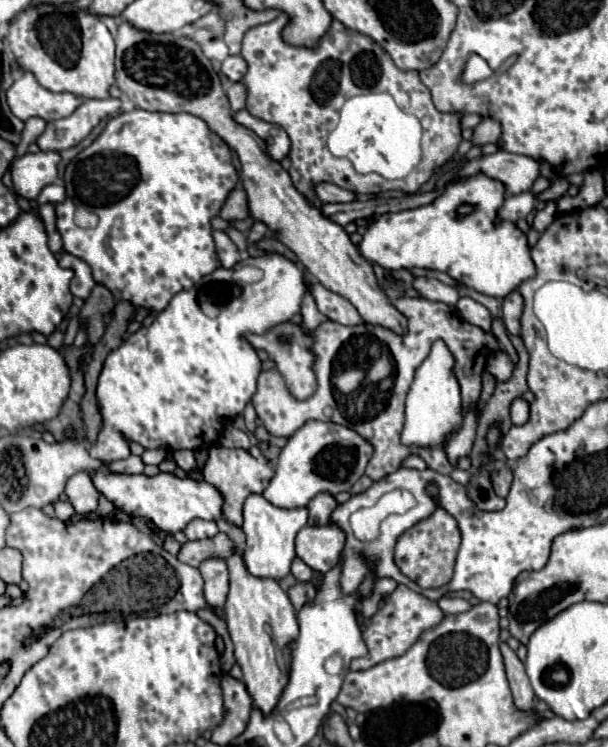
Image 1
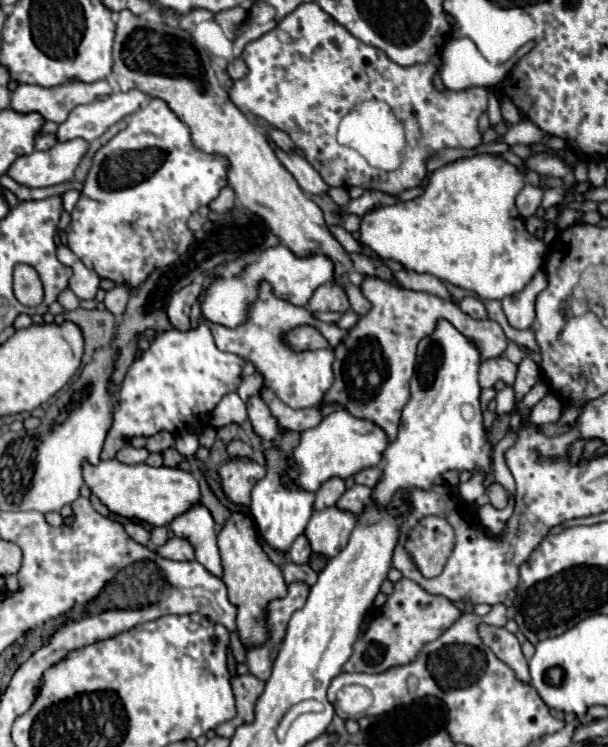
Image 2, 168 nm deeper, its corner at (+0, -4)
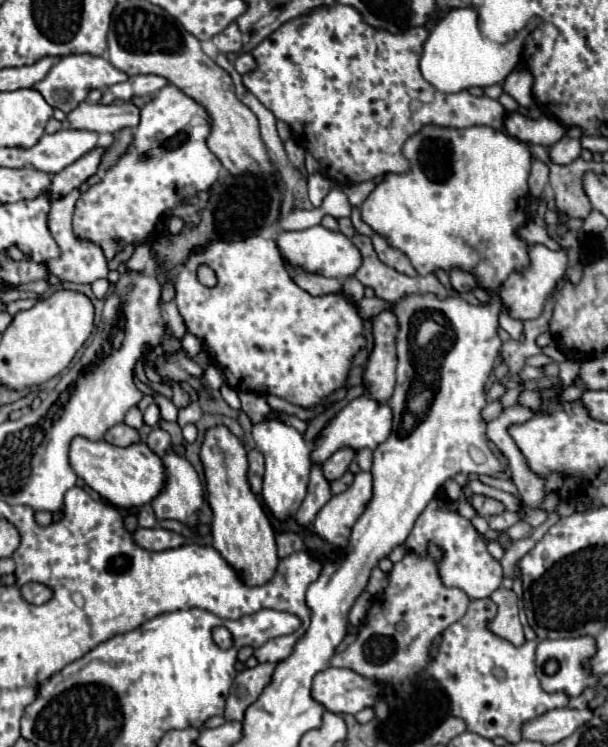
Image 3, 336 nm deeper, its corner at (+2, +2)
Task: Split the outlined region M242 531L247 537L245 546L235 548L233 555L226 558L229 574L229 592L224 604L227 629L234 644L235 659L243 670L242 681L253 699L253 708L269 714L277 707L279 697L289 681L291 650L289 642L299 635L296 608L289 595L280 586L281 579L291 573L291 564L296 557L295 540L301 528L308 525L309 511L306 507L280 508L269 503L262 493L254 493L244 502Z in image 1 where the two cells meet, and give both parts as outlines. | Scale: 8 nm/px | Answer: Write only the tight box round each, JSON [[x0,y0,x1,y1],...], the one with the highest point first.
[[241,493,308,581],[224,548,299,714]]

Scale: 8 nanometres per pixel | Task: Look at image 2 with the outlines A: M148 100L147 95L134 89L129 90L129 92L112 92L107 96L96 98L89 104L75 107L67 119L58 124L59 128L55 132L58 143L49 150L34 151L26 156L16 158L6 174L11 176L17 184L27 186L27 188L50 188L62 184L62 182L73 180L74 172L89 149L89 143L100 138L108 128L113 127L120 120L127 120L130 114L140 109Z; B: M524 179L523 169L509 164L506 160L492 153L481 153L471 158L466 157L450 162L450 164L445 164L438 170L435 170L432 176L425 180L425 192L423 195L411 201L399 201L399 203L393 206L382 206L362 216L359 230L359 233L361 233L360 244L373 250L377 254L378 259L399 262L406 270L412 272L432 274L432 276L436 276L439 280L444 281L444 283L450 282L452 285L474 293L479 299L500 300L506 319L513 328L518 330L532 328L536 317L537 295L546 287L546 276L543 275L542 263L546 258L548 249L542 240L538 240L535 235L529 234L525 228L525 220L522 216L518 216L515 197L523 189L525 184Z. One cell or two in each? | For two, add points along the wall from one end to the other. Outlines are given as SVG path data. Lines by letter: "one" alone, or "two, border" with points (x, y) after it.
A: two, border (58, 143), (74, 138), (84, 139), (88, 143)
B: two, border (541, 269), (522, 289), (517, 293), (507, 295), (501, 301)

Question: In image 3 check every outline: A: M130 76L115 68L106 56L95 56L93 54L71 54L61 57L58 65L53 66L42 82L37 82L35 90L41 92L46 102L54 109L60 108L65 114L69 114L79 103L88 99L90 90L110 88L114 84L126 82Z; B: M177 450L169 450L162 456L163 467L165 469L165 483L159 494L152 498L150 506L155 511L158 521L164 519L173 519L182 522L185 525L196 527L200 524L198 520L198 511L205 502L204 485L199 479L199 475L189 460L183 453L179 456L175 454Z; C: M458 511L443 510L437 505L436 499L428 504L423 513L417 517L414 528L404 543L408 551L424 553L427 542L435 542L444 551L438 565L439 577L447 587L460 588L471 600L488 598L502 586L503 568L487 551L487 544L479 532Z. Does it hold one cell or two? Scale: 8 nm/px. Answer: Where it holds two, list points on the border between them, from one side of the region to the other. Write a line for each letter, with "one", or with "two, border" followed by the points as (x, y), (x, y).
A: one
B: one
C: one

